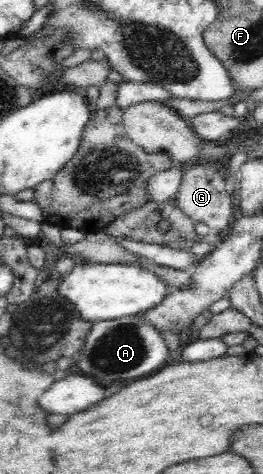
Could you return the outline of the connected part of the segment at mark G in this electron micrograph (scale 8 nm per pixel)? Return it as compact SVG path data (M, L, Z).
M203 164L184 170L180 178L180 185L174 194L174 205L188 218L196 222L203 222L209 228L228 231L229 225L235 219L235 198L227 193L225 185L225 171L215 165Z

